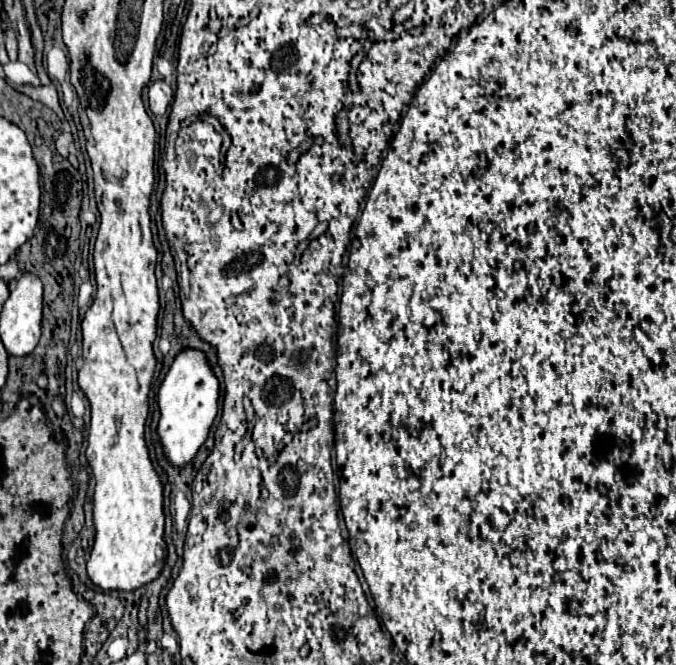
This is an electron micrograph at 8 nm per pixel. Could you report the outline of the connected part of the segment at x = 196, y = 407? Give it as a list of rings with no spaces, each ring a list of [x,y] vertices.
[[[193,348],[181,350],[175,362],[171,364],[157,394],[161,410],[157,434],[165,460],[171,462],[175,468],[187,466],[207,440],[209,428],[213,426],[213,420],[217,416],[217,400],[219,400],[219,380],[211,372],[205,354]]]

